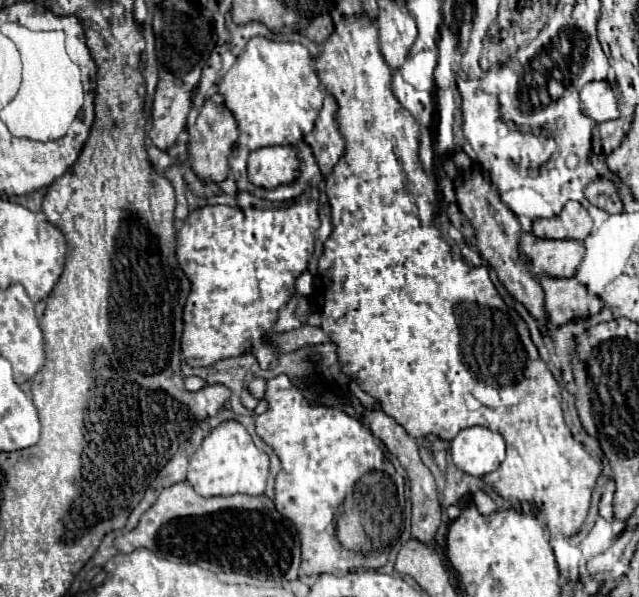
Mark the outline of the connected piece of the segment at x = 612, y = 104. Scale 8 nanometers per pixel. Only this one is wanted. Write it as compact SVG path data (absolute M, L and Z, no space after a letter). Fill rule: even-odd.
M590 82L580 90L580 104L594 122L608 122L620 116L616 92L610 82Z

